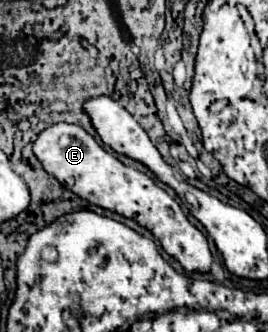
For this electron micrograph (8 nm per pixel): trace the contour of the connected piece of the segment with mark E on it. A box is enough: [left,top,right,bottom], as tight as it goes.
[32,122,212,272]

